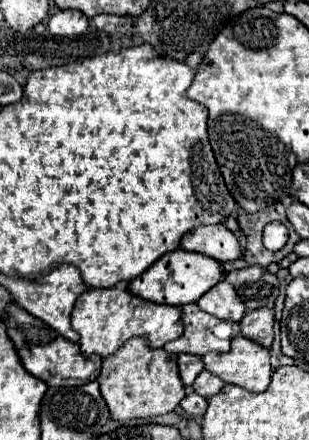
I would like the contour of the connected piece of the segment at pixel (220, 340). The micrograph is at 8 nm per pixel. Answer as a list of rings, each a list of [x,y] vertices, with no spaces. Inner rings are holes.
[[[196,304],[182,306],[182,324],[184,324],[182,336],[168,342],[164,346],[166,352],[174,352],[174,354],[188,352],[188,354],[196,354],[196,356],[204,356],[210,350],[228,352],[232,338],[240,332],[236,322],[218,320],[218,318],[202,312]],[[220,324],[226,324],[226,326],[230,324],[228,338],[218,334],[218,328],[224,328]]]

